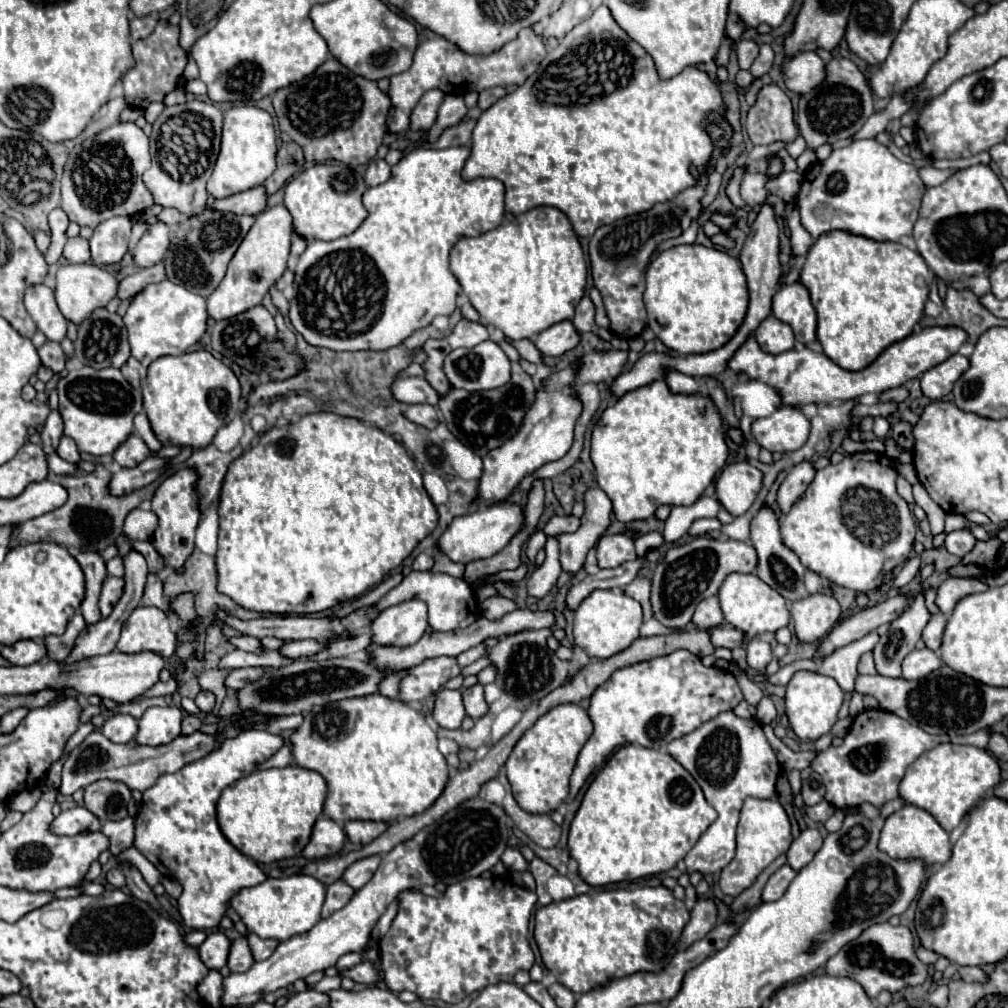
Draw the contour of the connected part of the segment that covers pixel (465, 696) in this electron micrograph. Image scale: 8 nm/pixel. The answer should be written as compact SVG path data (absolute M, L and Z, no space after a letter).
M474 684L466 690L462 690L462 702L466 708L466 714L470 718L482 718L488 712L488 704L484 700L484 688L480 684Z

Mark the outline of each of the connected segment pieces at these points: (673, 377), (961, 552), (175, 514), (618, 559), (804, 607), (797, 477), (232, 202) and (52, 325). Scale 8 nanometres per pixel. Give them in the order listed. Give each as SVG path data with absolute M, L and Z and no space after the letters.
M672 370L670 374L666 374L666 382L668 382L670 390L678 392L678 394L694 394L694 392L698 392L696 380L692 376L678 374L676 370Z
M966 526L966 528L962 528L962 530L950 532L950 534L946 536L944 546L946 546L946 550L948 550L950 554L956 554L956 556L962 558L962 556L966 556L966 554L974 548L976 542L978 542L978 540L972 536L970 528Z
M178 470L174 476L166 478L162 486L156 490L152 498L152 510L156 512L160 524L152 536L152 542L156 550L162 554L166 566L180 570L188 556L194 550L194 536L196 536L196 526L200 520L200 510L198 510L198 498L194 498L194 470Z
M616 534L616 536L602 536L596 546L596 556L598 556L598 566L600 568L616 568L628 560L636 560L636 550L634 550L634 540L626 538L626 534Z
M808 594L792 602L796 636L802 642L818 644L840 620L840 604L830 594Z
M800 462L786 474L786 478L782 480L782 484L778 488L778 496L776 496L776 502L782 510L782 514L790 512L792 504L806 492L806 486L812 482L814 472L816 470L814 470L812 462Z
M262 186L238 192L220 200L212 200L208 204L210 210L220 210L220 212L232 212L232 214L260 214L266 208L266 194L262 194Z
M32 286L30 290L26 290L24 302L38 330L42 330L48 340L62 342L66 338L68 320L62 316L54 298L54 290L50 286Z

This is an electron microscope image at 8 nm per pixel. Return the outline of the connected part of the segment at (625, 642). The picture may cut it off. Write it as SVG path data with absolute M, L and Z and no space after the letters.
M594 590L576 610L574 642L590 658L610 658L626 650L638 638L640 624L642 624L642 608L634 598L614 590Z

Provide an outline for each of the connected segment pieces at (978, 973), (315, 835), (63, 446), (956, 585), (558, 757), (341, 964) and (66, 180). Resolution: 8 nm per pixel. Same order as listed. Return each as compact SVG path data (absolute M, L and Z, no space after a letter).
M958 966L958 972L964 982L982 982L982 978L986 978L978 966Z
M320 816L314 824L310 842L306 844L306 848L302 850L306 860L316 860L316 858L328 858L334 856L342 850L342 844L346 840L344 828L340 824L336 824L334 820Z
M62 436L60 438L60 444L56 448L56 454L72 464L76 464L80 460L80 454L78 454L78 448L76 448L76 442L70 438L70 436Z
M946 578L938 588L936 588L936 606L944 612L950 614L956 606L958 600L962 600L964 596L976 594L976 592L984 592L986 584L978 582L978 580L968 580L968 578Z
M558 704L536 720L516 742L506 760L506 776L510 780L516 802L532 814L550 814L568 796L568 780L576 758L592 736L592 720L580 704Z
M344 954L338 962L336 962L336 970L338 972L344 972L344 970L348 970L348 968L354 968L356 964L360 964L362 962L362 956L360 954Z
M134 122L114 124L74 146L62 174L62 210L80 226L96 228L114 216L138 216L154 206L142 174L150 168L150 140Z

